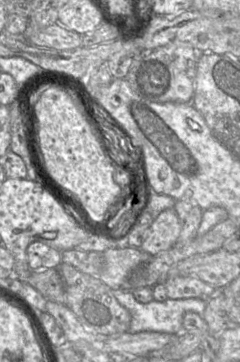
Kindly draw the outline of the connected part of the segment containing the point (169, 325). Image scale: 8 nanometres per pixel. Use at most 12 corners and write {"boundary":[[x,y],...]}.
{"boundary":[[113,290],[130,315],[129,333],[178,335],[187,312],[203,315],[199,298],[138,302]]}

